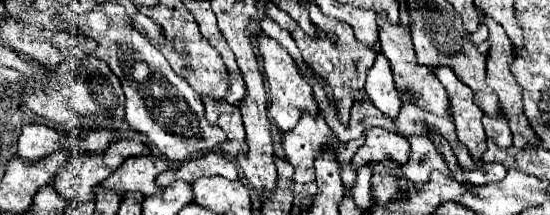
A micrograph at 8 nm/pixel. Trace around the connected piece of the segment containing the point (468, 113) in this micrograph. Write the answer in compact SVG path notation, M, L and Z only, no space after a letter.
M449 67L435 69L435 75L451 97L451 113L455 119L459 141L469 149L471 157L479 163L485 153L487 137L485 137L483 125L481 125L483 111L475 103L475 93L471 89L467 89L467 85L463 81L459 81L457 75Z

